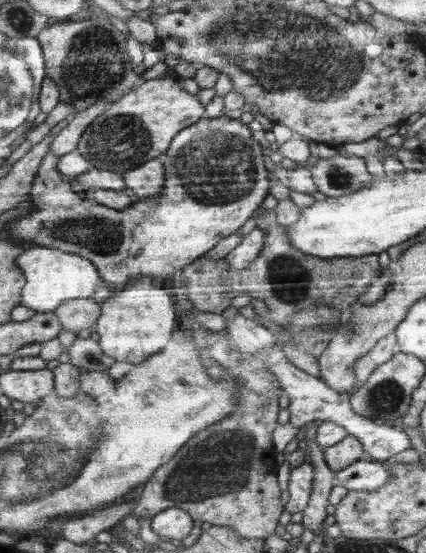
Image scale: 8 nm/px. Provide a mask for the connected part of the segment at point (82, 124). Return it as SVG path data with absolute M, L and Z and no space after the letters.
M96 102L92 104L92 107L88 110L75 114L76 118L66 126L61 132L54 135L52 145L50 145L49 151L52 154L56 154L59 158L76 151L80 143L80 139L87 131L87 128L92 124L92 121L96 120L96 117L100 117L102 112L107 110L104 102Z

